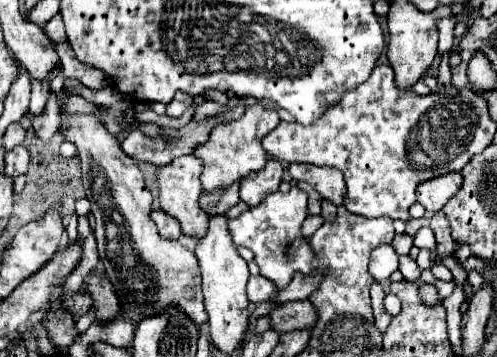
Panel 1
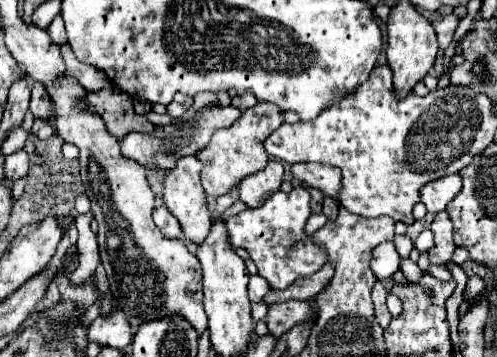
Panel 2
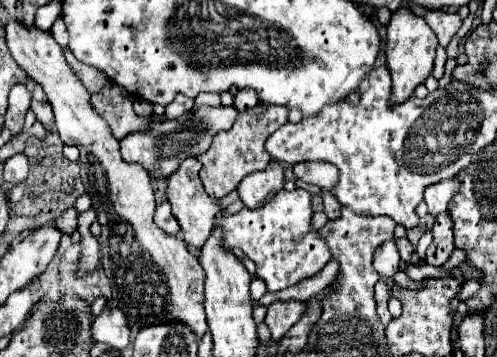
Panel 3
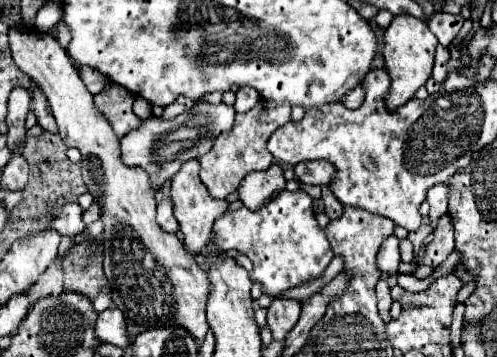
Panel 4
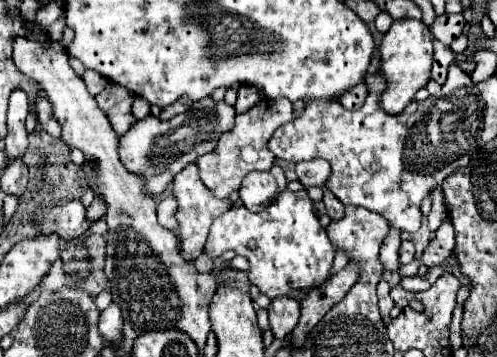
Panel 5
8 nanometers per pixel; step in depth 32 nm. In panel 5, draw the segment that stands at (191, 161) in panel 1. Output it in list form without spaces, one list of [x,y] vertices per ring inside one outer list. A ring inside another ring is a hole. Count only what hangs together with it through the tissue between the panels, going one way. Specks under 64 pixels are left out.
[[[194,162],[188,164],[188,168],[184,168],[182,172],[178,172],[174,176],[172,186],[174,186],[174,198],[178,202],[176,218],[178,218],[178,232],[180,232],[180,250],[188,260],[196,260],[204,250],[212,220],[216,216],[222,216],[226,210],[230,210],[232,202],[230,200],[218,200],[212,196],[212,192],[200,182],[198,166]]]

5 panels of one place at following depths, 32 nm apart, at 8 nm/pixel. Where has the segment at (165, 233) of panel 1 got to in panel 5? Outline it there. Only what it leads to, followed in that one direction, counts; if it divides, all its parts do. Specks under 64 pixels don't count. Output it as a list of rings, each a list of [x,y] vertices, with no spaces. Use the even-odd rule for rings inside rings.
[[[170,196],[166,200],[162,200],[158,204],[158,220],[160,220],[160,226],[168,228],[168,230],[176,230],[178,228],[178,222],[174,218],[174,212],[176,212],[176,200]]]

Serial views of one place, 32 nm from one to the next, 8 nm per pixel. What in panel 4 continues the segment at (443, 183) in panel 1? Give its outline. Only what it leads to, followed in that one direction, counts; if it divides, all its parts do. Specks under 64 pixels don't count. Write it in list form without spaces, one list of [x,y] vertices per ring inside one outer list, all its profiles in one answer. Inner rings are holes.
[[[436,184],[432,188],[428,188],[426,192],[426,202],[430,204],[430,220],[432,220],[432,228],[436,226],[438,218],[442,214],[446,214],[448,208],[448,192],[452,192],[452,186],[446,184]]]

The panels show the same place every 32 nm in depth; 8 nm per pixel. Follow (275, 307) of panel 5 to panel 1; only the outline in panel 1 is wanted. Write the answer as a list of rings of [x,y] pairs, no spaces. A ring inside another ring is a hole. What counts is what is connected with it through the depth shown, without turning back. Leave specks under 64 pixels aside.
[[[310,300],[286,302],[282,308],[270,312],[272,328],[278,332],[294,332],[294,330],[312,330],[318,320],[318,312]]]

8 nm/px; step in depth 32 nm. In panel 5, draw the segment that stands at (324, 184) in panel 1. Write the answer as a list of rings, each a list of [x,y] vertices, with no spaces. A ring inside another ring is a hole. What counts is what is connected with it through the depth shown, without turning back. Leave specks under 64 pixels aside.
[[[316,158],[316,160],[308,160],[308,162],[298,162],[296,164],[296,174],[298,174],[298,180],[302,182],[302,186],[324,186],[328,176],[330,176],[330,170],[332,166],[322,160],[322,158]]]

